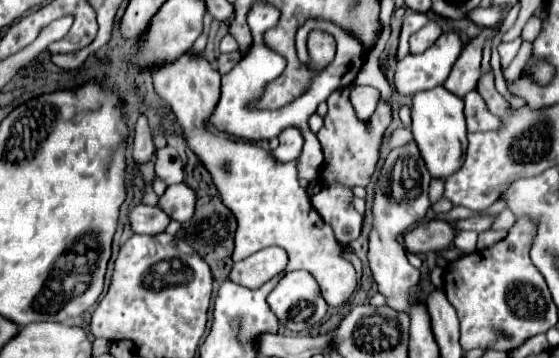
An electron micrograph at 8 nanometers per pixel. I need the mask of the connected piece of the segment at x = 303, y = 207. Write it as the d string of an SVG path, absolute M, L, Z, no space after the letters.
M186 52L174 62L154 66L152 80L156 94L184 126L188 144L204 160L224 204L236 214L238 228L232 260L248 258L268 246L280 246L290 258L286 270L308 270L320 284L326 304L332 308L342 306L356 290L356 270L342 256L332 228L314 212L306 188L298 184L296 162L278 164L270 152L256 144L236 142L224 134L208 134L204 130L204 120L208 120L220 98L220 74L202 54Z

